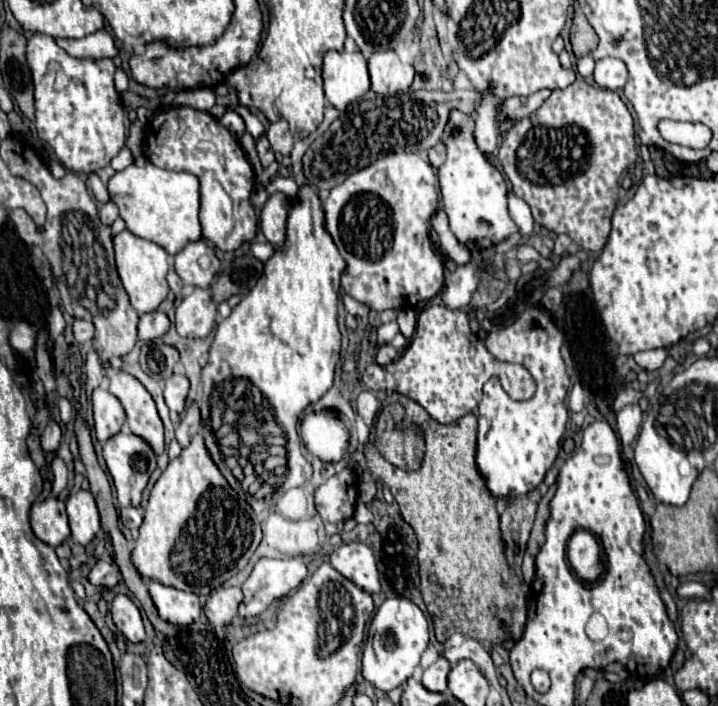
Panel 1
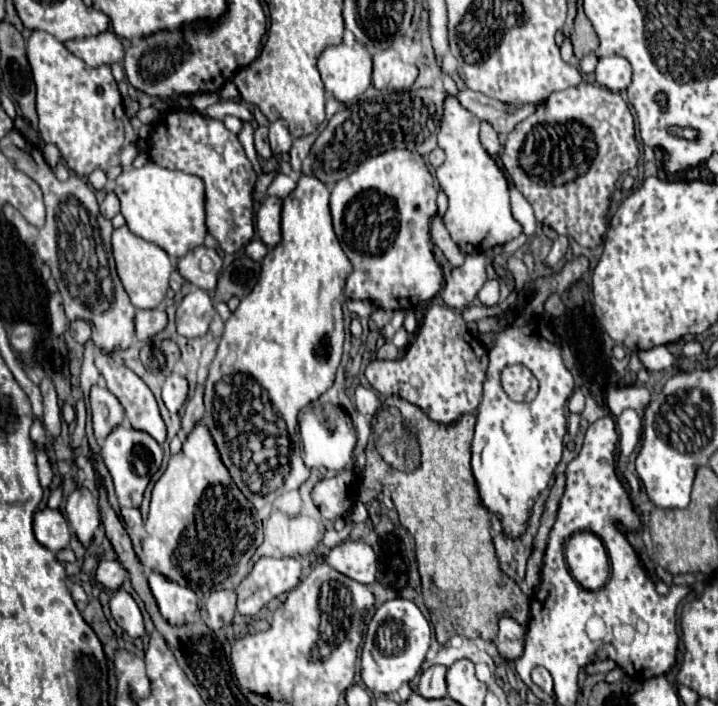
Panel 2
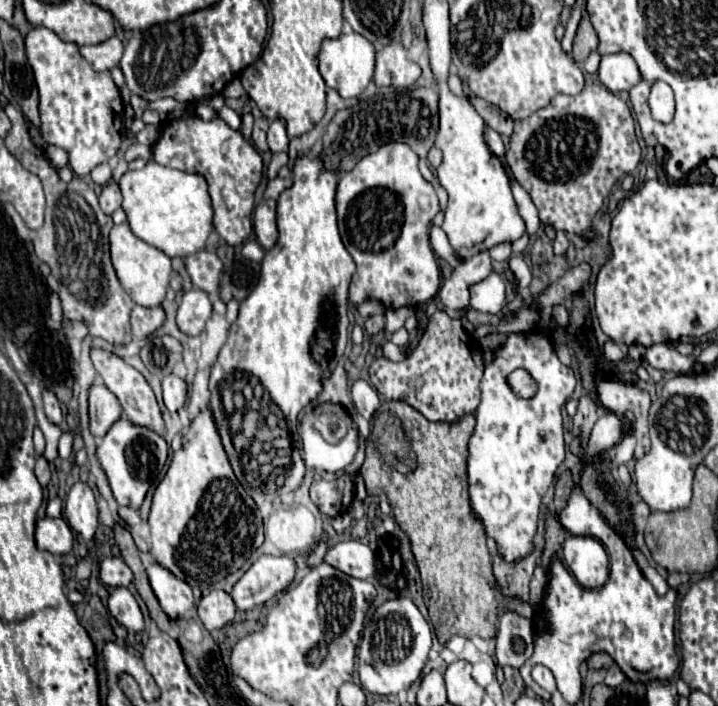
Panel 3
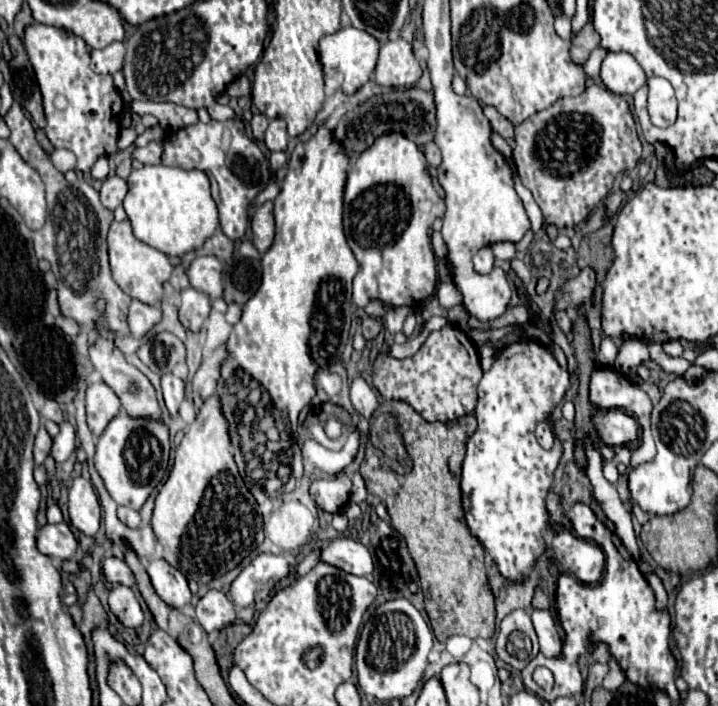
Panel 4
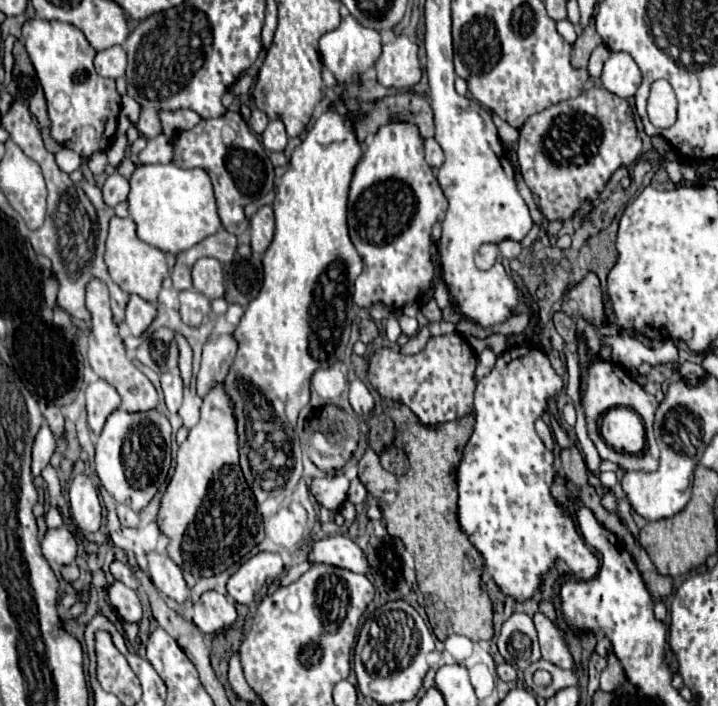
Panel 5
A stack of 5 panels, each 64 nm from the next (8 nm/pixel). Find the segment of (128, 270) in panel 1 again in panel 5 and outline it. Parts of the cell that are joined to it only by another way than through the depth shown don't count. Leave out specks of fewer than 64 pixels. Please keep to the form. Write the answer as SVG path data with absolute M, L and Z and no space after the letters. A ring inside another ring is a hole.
M114 216L110 220L110 232L106 240L106 256L104 256L112 280L126 292L126 294L138 294L150 304L156 304L158 292L162 290L164 278L168 278L170 270L166 264L166 254L146 242L142 242L136 236L136 224L130 218L118 218Z

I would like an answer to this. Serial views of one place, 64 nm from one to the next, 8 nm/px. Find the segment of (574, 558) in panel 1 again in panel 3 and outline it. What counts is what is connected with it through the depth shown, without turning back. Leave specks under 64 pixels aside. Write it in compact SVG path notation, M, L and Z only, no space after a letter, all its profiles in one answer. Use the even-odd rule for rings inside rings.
M568 536L562 555L575 579L586 588L600 588L608 580L608 554L592 536Z

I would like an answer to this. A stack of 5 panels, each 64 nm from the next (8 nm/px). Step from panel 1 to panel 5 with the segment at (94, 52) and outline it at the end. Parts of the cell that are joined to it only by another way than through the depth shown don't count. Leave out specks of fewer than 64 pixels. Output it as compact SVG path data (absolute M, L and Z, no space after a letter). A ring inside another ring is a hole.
M112 46L102 52L96 52L94 68L104 78L120 78L126 72L126 52L122 46Z

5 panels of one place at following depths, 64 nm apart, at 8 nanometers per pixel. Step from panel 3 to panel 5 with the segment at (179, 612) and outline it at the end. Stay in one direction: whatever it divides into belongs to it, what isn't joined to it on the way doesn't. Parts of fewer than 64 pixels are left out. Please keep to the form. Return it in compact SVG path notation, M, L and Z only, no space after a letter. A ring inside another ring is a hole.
M156 552L148 554L148 574L154 586L164 596L172 598L178 604L182 604L188 598L190 588L184 582L182 570L166 554L156 554Z

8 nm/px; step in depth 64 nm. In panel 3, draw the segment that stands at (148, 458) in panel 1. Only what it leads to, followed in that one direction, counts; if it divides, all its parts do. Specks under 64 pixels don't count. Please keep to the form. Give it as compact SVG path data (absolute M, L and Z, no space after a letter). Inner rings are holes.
M122 416L102 438L96 456L102 464L102 470L106 472L110 480L110 488L114 492L114 498L120 506L130 506L130 508L140 508L148 488L154 484L158 472L164 468L168 454L168 446L164 438L160 438L156 432L136 426L128 422L126 416Z

